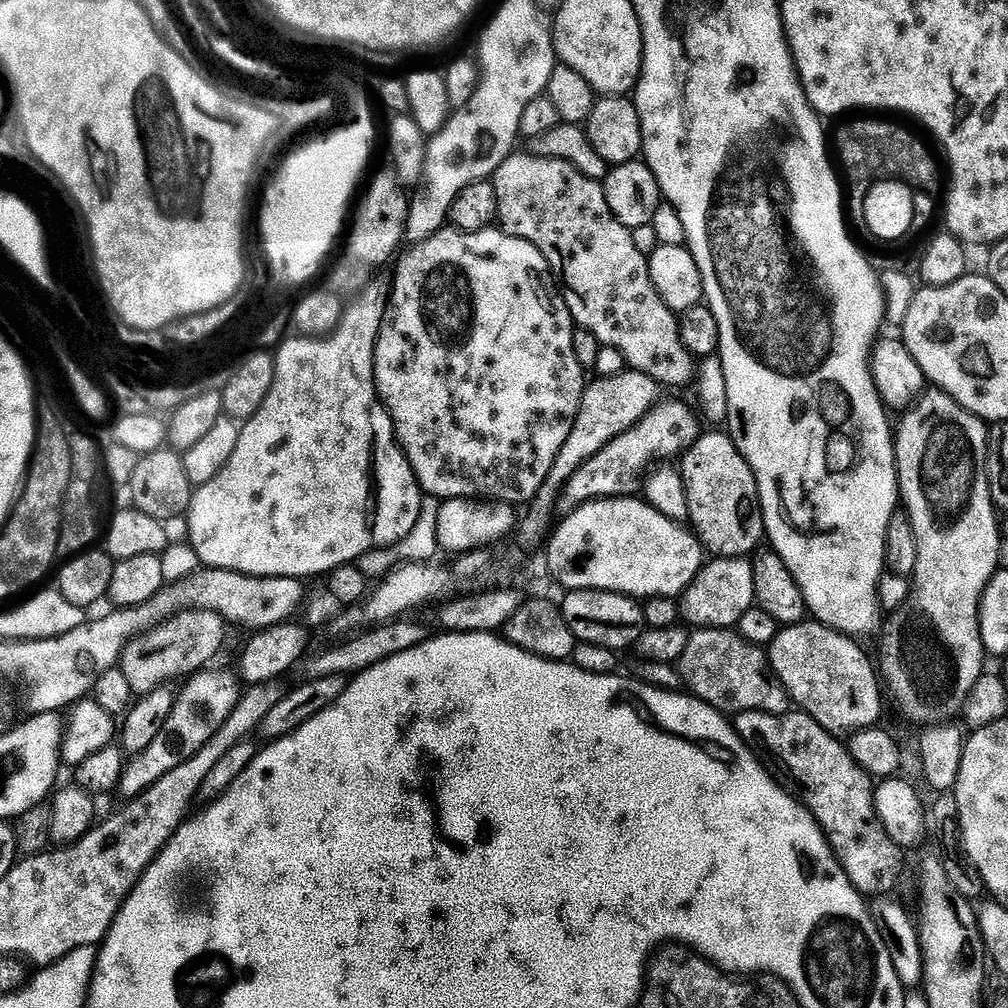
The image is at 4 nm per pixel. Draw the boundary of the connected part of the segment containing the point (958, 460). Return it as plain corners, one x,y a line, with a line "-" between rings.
939,390
925,391
924,395
916,401
915,405
908,409
899,417
900,428
895,429
894,443
896,445
896,477
900,483
900,499
903,511
907,512
914,538
916,539
916,571
910,577
912,583
912,593
908,596
908,604
904,604
889,620
885,619
882,624
880,636
880,660
878,656
878,672
882,677
883,687
892,695
892,700
896,703
896,708
912,724
919,726
931,726
933,724
947,724
955,721
963,713
964,703
974,688
974,682
986,670
986,653
982,646
980,637
980,599
986,590
986,586
992,580
992,575
1001,567
1001,547
1000,528
996,525
998,509
992,503
990,490
988,489
988,479
986,478
986,450
988,449
988,429
989,425
973,412
968,412
954,398
947,396
945,392

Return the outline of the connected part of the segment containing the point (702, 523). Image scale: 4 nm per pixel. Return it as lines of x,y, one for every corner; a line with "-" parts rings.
724,430
705,431
683,454
682,461
687,519
700,543
716,558
744,558
755,553
766,536
756,479
731,436

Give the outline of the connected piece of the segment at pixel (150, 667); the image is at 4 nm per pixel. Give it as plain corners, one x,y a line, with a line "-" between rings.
210,610
179,612
125,645
118,667
137,697
149,696
154,690
171,685
171,680
183,681
207,669
224,644
224,628
223,617

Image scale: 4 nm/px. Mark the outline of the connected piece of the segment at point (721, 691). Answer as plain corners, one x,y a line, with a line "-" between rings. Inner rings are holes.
731,628
695,629
688,637
686,650
682,650
678,671
683,687
691,695
725,714
769,712
780,716
789,711
788,691
770,671
765,649
744,640

